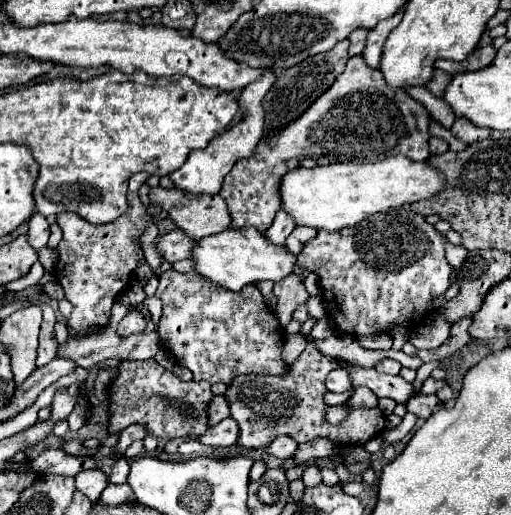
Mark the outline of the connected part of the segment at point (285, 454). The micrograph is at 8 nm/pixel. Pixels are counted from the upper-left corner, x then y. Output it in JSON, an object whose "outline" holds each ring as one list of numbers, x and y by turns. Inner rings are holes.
{"outline":[[279,435,277,439,273,439,267,447,265,447,265,453,269,453,269,455,275,455,275,457,279,457,279,459,289,459,289,457,293,457,293,451,297,449,297,441,293,439,293,437,289,437,289,435]]}

